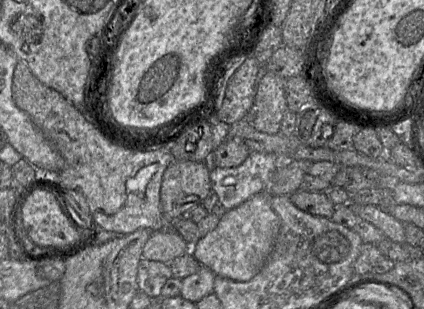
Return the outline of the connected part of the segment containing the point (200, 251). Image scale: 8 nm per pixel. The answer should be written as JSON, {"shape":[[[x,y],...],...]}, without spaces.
{"shape":[[[261,192],[259,194],[252,196],[251,198],[249,198],[236,208],[227,210],[226,213],[221,217],[220,222],[218,223],[216,228],[210,231],[205,236],[201,237],[194,245],[191,246],[191,253],[194,256],[194,258],[199,262],[199,264],[211,270],[215,274],[215,276],[220,276],[238,282],[250,281],[256,274],[258,274],[259,271],[264,266],[264,264],[266,263],[266,260],[268,259],[273,249],[273,245],[275,243],[276,237],[280,229],[280,218],[272,209],[271,196],[282,196],[282,195],[271,195],[269,192]]]}

